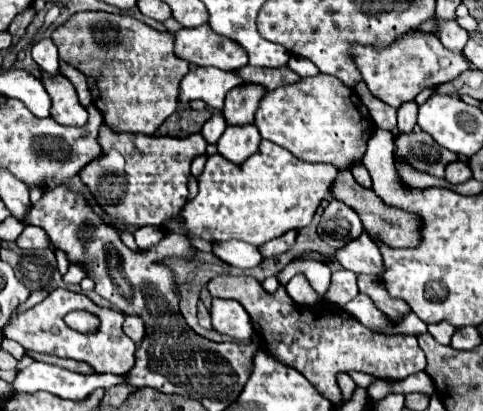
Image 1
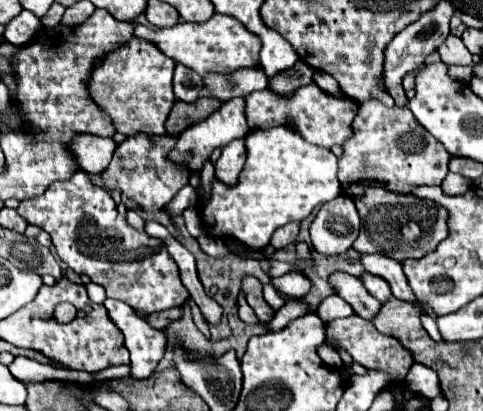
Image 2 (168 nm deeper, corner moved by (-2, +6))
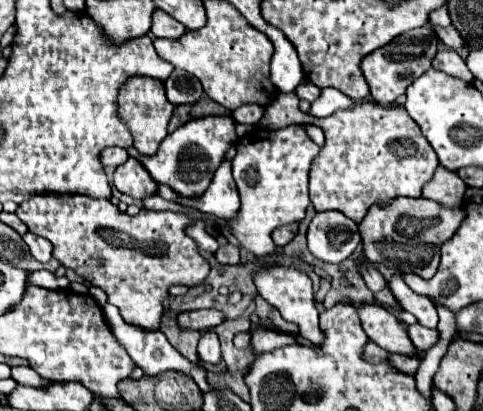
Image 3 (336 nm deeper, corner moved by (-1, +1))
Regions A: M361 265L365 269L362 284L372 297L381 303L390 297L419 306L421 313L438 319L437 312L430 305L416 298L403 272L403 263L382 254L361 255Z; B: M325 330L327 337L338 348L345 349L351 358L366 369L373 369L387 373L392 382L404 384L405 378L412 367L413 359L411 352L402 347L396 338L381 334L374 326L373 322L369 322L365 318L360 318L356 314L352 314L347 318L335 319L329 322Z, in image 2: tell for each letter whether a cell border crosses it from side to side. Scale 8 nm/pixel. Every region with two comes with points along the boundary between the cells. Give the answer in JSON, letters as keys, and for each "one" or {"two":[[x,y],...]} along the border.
{"A":{"two":[[365,271],[379,275],[389,286],[392,296]]},"B":"one"}

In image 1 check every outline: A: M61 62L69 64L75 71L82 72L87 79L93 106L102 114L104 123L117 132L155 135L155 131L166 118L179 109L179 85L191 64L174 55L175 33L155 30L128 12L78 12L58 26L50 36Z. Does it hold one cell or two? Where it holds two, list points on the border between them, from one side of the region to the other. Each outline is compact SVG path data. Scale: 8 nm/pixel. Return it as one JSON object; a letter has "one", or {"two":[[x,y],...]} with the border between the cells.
{"A":"one"}

